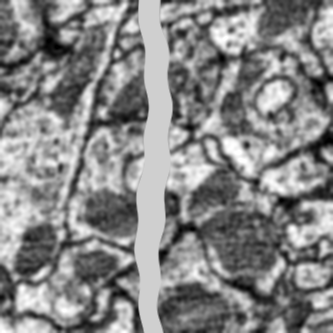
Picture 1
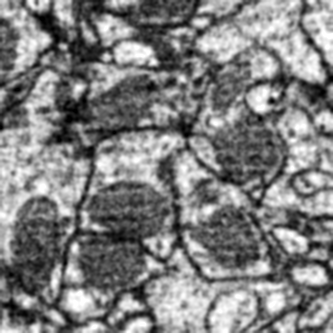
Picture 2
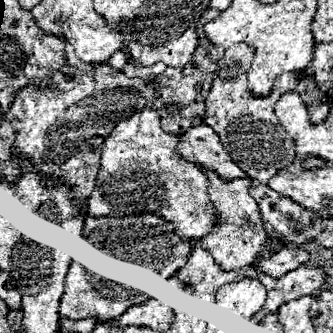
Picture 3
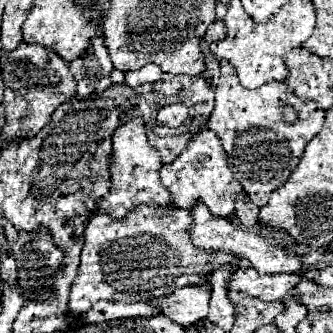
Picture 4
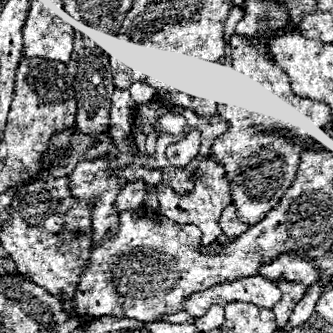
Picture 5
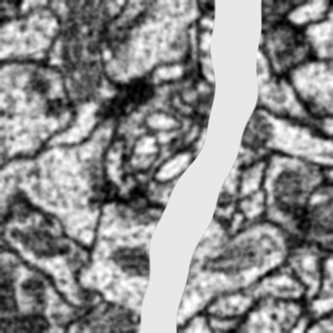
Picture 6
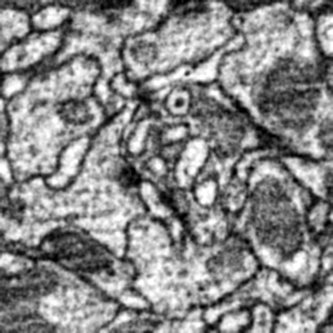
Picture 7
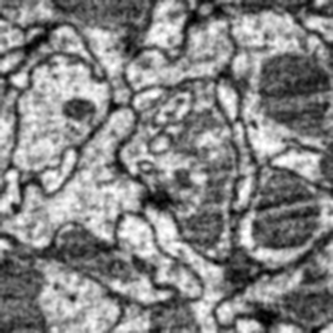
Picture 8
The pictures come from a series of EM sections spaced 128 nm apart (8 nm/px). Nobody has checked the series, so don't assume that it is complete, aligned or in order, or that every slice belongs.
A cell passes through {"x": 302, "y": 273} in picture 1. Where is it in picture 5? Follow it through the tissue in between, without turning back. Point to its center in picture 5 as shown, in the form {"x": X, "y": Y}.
{"x": 263, "y": 293}

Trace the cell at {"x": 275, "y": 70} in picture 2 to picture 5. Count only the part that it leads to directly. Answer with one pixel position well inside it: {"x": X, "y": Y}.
{"x": 265, "y": 167}

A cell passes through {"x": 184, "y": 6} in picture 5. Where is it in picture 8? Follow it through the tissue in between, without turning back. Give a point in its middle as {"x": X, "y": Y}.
{"x": 209, "y": 50}

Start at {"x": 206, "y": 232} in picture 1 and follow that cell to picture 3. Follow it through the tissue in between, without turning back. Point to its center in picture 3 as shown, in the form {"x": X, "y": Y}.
{"x": 240, "y": 235}

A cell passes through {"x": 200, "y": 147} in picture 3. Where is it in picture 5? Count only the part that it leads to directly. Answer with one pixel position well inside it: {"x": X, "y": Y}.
{"x": 201, "y": 210}

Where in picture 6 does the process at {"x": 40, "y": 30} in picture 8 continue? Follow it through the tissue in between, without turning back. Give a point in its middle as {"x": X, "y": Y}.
{"x": 34, "y": 0}

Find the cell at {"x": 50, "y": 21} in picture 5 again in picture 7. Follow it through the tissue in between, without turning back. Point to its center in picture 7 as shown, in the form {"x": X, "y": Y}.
{"x": 26, "y": 54}

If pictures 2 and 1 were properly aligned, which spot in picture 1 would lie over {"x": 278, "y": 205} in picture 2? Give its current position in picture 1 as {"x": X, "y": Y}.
{"x": 288, "y": 200}

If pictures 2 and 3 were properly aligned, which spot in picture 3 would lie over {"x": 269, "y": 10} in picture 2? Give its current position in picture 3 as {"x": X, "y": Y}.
{"x": 272, "y": 0}

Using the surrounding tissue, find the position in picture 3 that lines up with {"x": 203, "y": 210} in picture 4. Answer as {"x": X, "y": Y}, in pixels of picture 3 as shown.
{"x": 212, "y": 191}

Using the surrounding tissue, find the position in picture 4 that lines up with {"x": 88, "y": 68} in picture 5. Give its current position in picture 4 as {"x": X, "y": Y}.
{"x": 91, "y": 64}

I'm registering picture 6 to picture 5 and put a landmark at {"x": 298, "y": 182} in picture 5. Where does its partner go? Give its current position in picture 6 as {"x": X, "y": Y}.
{"x": 317, "y": 183}

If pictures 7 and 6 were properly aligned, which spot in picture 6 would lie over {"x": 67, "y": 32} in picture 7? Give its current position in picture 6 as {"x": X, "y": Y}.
{"x": 48, "y": 34}

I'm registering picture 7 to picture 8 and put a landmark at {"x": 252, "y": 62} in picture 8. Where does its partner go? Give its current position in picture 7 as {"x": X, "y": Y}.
{"x": 249, "y": 56}

